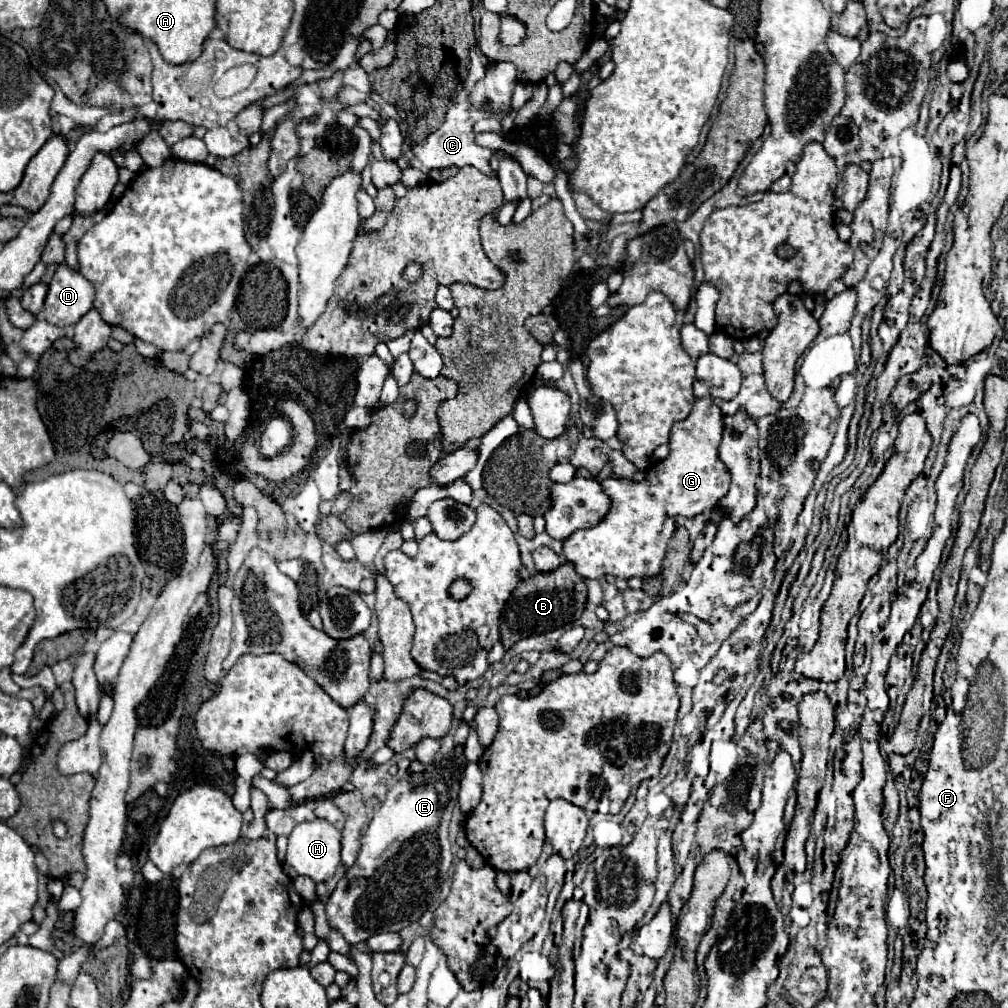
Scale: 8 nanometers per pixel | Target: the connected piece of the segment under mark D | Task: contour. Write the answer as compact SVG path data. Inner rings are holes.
M60 263L48 285L42 317L56 327L76 325L82 319L82 315L86 315L92 309L92 303L92 281L88 281L78 269Z

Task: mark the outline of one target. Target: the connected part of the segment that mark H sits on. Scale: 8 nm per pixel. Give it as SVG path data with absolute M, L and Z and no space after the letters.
M324 819L298 823L288 835L286 863L292 865L298 875L306 875L316 883L330 879L340 865L340 831Z

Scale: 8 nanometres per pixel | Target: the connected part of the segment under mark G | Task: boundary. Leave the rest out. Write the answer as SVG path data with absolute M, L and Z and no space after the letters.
M696 399L692 413L684 421L672 425L670 455L664 461L656 461L646 471L644 483L628 479L602 481L602 489L612 501L608 513L598 525L576 531L564 541L564 555L574 563L580 577L600 579L604 575L614 575L622 579L648 579L658 575L666 545L674 533L674 517L696 517L698 513L710 511L730 489L728 467L718 455L722 429L724 415L714 399Z

